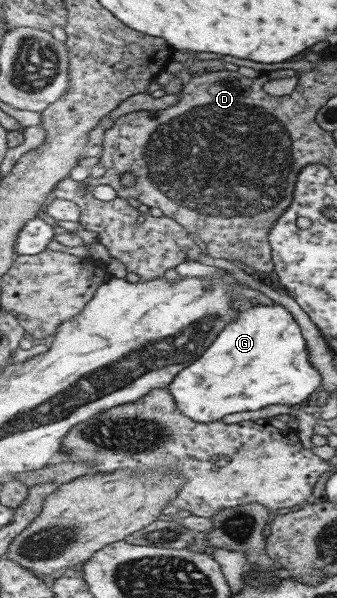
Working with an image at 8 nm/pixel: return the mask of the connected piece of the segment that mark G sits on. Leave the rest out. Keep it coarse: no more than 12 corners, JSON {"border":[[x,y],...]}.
{"border":[[252,303],[168,388],[203,424],[319,386],[287,308]]}

